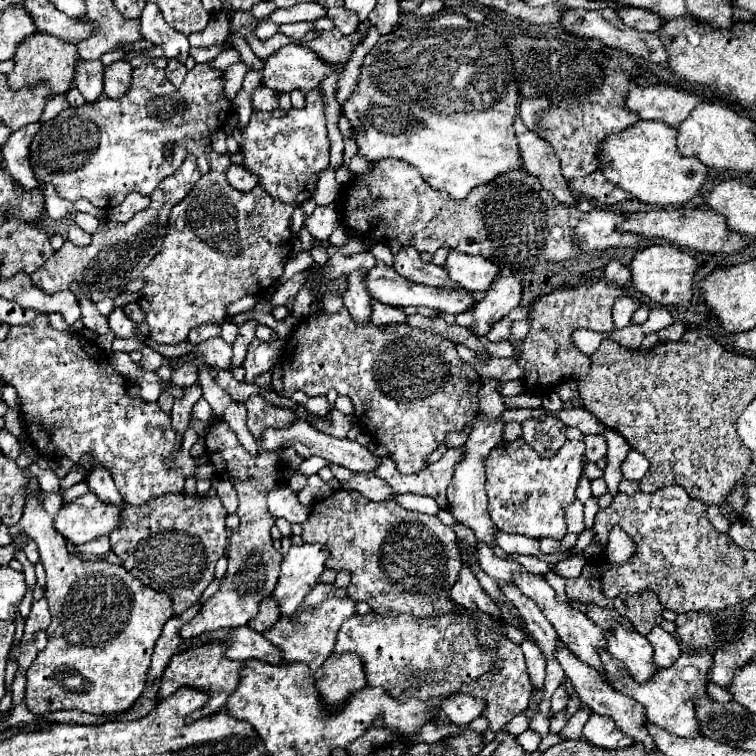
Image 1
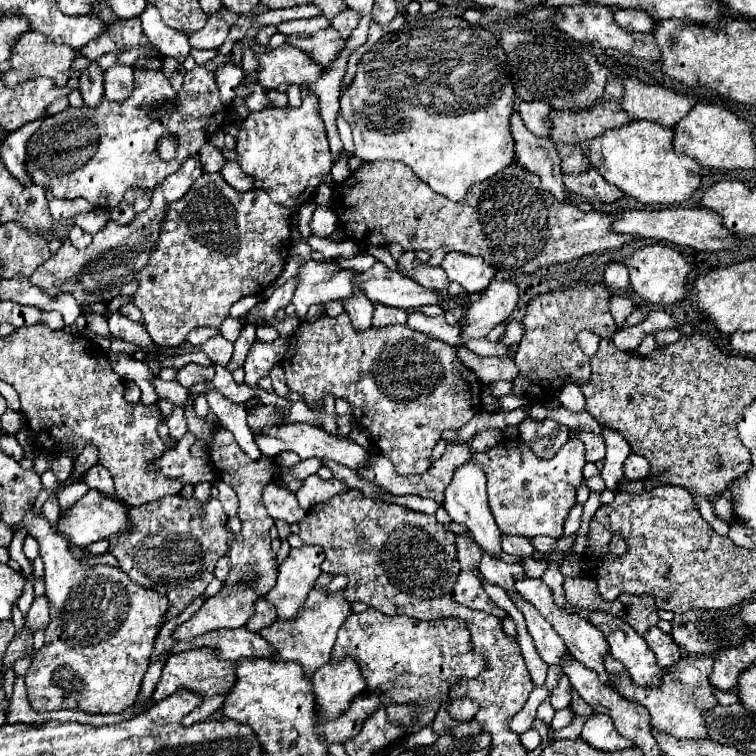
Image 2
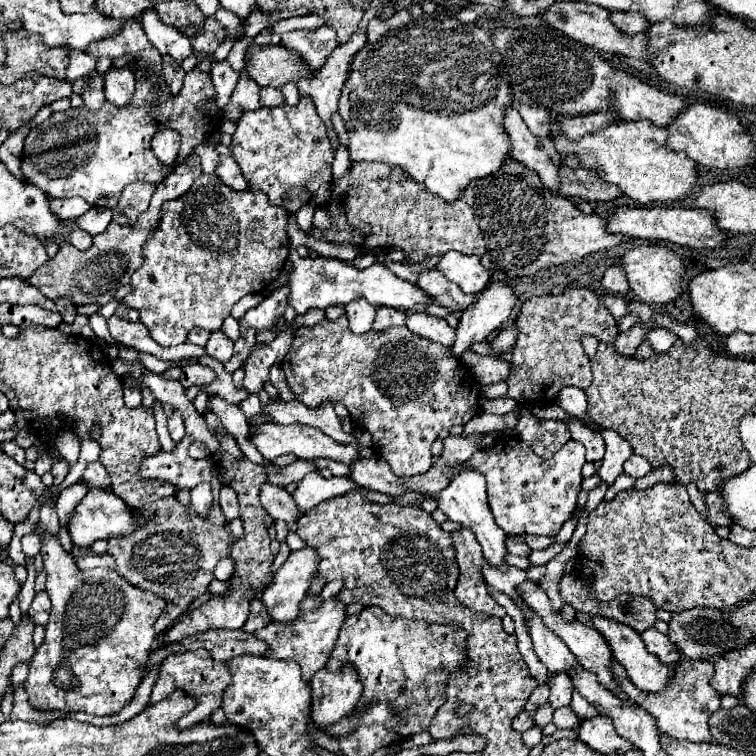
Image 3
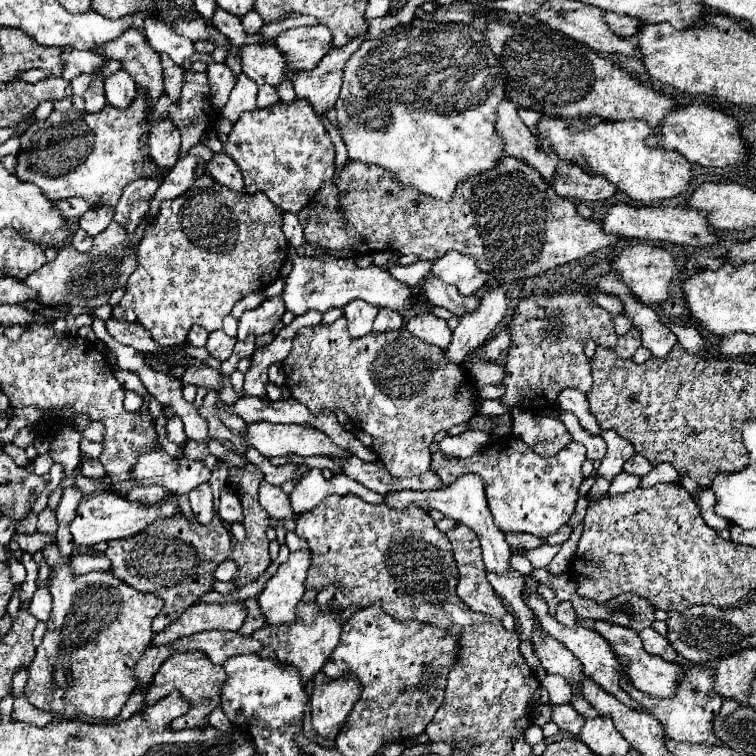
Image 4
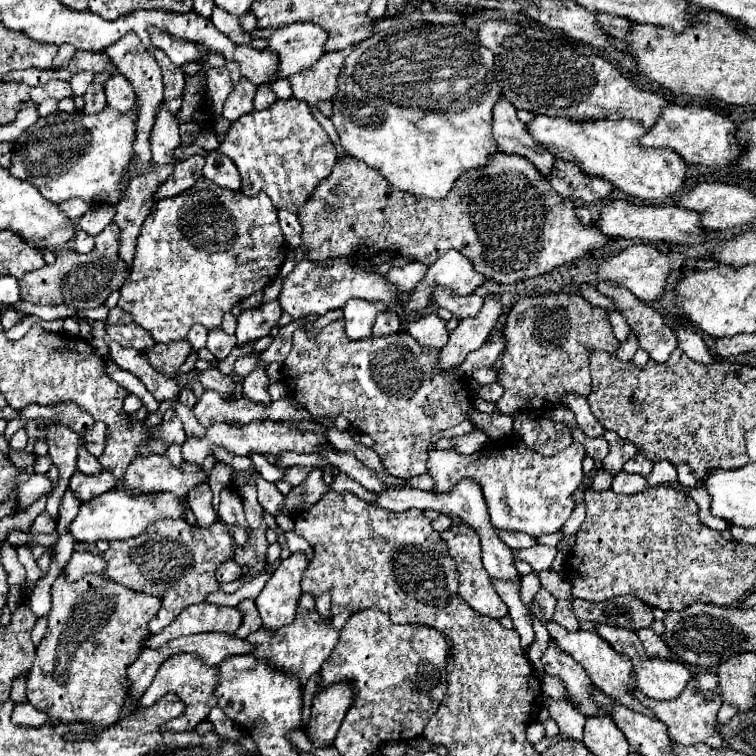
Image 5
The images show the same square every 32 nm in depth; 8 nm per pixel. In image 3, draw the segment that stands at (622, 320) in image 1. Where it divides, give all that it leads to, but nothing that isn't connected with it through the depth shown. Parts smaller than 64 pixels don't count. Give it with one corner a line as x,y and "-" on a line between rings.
606,294
606,296
602,296
600,300
602,300
602,304
604,304
604,306
608,306
610,314
612,314
616,320
628,314
628,310
626,310
626,304
628,304
628,302
626,302
624,298
614,296
614,294

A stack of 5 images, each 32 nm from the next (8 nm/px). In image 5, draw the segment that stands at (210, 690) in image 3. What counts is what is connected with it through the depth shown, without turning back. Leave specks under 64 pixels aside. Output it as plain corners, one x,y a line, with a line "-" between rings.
176,654
176,656
170,656
160,666
158,674
154,676
154,682
148,686
148,690
140,698
138,706
156,704
164,694
174,692
184,702
186,708
184,708
182,716
168,720
164,726
160,726
160,732
188,732
188,730
194,730
196,724
208,716
212,706
216,706
216,696
214,696
216,684
218,684
218,668
216,666
206,666
202,660
196,660
196,656
192,656
192,654

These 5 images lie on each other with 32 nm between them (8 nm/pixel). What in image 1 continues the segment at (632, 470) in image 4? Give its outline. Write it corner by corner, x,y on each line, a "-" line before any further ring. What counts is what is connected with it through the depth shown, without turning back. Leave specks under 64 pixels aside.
630,450
630,454
622,462
624,480
640,480
648,472
648,466
650,462
642,454
638,454
636,450

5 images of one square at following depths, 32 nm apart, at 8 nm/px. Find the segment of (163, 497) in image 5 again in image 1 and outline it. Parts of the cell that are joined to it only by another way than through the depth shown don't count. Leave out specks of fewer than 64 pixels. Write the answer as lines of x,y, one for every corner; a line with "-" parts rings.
90,490
72,504
62,506
54,518
56,530
74,546
108,536
120,524
122,506
104,502

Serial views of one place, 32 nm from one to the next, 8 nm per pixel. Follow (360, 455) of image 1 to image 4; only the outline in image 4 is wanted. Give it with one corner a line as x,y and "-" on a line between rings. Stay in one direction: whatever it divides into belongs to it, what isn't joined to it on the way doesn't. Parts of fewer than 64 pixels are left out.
212,418
208,422
208,434
210,434
210,440
216,440
220,444
232,444
234,452
244,456
248,452
248,448
256,448
262,456
270,458
270,456
286,456
286,454
300,454
300,456
314,456
314,454
320,454
320,456
348,456
350,452
346,450
340,450
338,446
332,444
332,440
316,430
316,428
310,428
310,426
302,426
302,424
272,424
272,422
252,422
246,426
244,432
236,432
236,430
230,430
228,426
222,424
222,420
218,418

